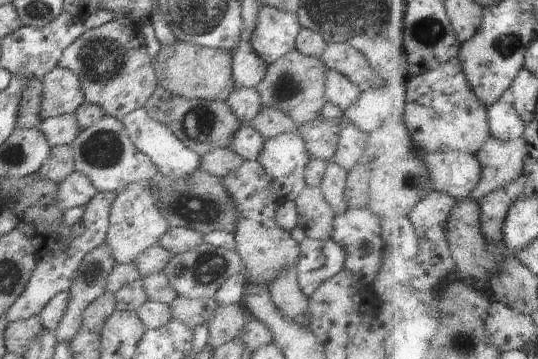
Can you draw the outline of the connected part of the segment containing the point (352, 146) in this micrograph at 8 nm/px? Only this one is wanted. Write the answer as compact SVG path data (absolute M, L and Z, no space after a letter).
M345 116L338 118L340 133L336 155L331 159L337 166L350 171L367 150L368 134L351 124Z

